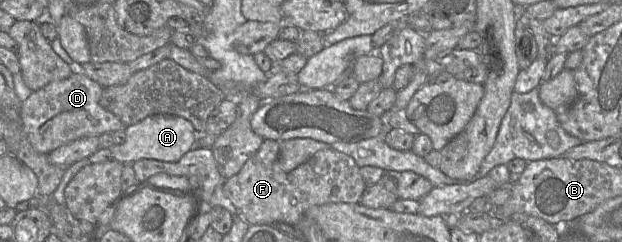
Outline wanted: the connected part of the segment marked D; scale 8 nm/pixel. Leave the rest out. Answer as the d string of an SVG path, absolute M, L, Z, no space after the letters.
M72 73L68 78L53 81L32 91L22 103L20 117L27 139L39 153L48 155L58 147L84 137L99 137L126 127L113 113L99 104L103 87L82 73Z

